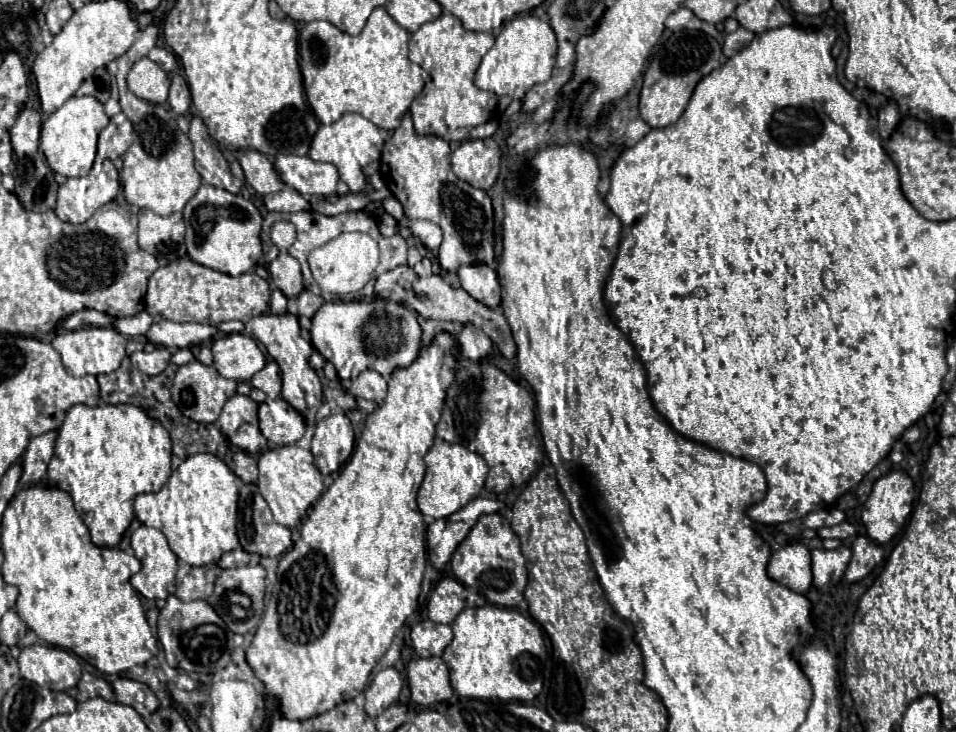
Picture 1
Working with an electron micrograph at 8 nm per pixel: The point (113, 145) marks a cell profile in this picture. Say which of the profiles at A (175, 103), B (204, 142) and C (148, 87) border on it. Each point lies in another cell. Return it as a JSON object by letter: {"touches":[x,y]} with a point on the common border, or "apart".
{"A":"apart","B":"apart","C":"apart"}

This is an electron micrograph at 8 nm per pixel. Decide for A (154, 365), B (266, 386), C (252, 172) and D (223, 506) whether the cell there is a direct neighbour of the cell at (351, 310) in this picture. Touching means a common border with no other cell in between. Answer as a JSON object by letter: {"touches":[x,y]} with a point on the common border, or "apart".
{"A":"apart","B":"apart","C":"apart","D":"apart"}

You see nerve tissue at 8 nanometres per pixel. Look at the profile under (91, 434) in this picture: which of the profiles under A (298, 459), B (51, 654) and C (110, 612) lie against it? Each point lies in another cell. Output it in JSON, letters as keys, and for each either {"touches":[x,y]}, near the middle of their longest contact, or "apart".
{"A":"apart","B":"apart","C":{"touches":[79,516]}}

